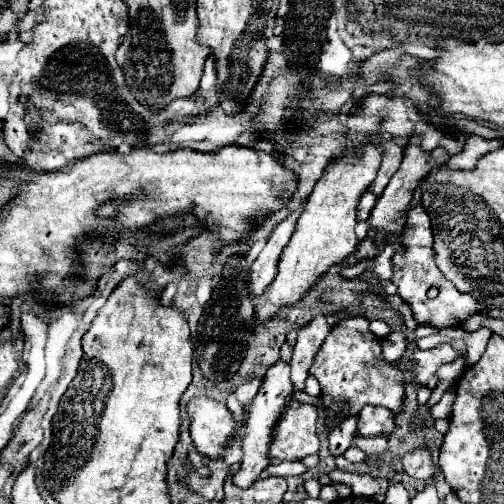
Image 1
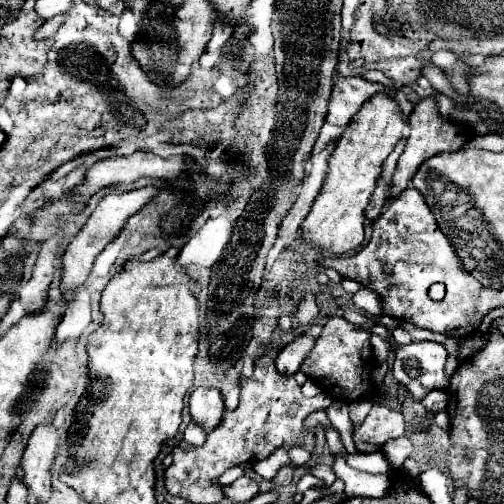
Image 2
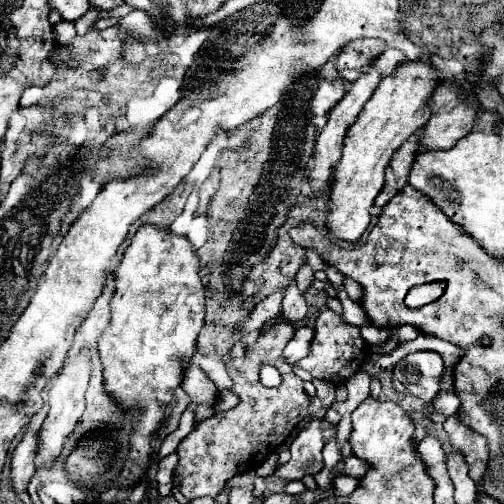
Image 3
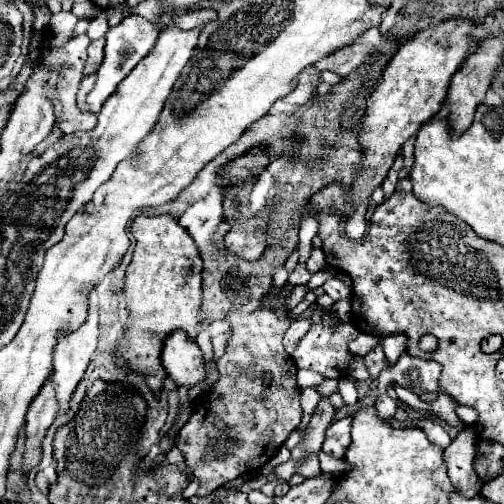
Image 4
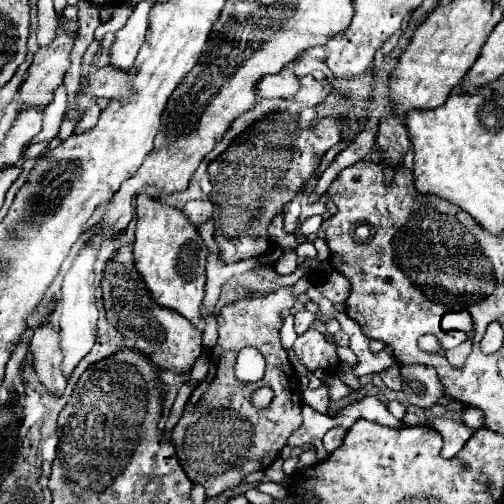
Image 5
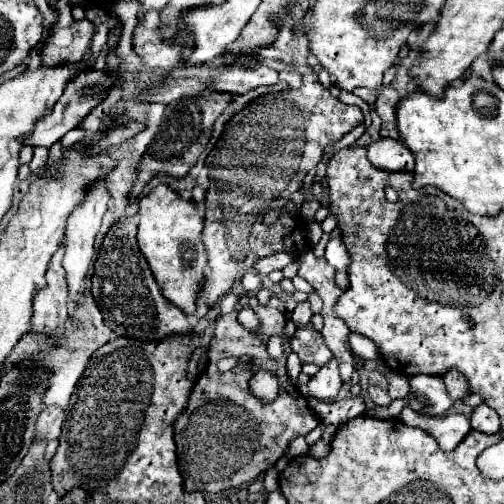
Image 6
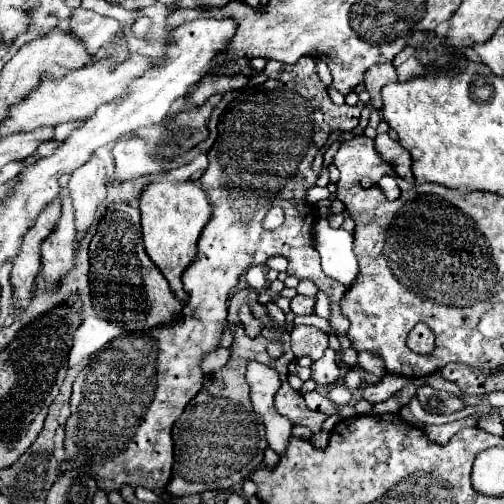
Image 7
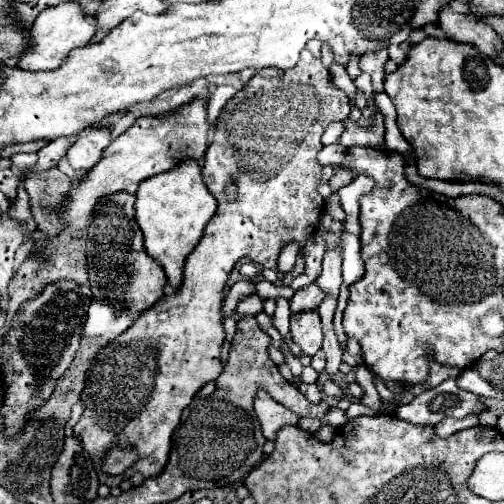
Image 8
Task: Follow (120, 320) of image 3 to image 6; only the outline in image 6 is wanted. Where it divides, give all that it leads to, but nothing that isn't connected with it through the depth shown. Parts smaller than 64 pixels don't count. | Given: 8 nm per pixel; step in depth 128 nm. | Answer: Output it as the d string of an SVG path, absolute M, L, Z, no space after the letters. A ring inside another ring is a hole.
M158 184L148 196L140 200L140 224L138 224L138 246L142 254L146 256L150 270L156 278L156 282L162 288L162 294L176 306L182 308L184 314L196 312L196 292L200 286L200 280L204 278L204 266L206 266L206 250L202 244L202 230L204 230L204 210L192 200L184 200L166 184Z

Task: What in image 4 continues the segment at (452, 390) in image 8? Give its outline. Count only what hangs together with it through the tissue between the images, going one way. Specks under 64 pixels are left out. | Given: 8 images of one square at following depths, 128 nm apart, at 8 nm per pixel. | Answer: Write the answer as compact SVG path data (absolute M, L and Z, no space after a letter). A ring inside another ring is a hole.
M402 354L392 368L386 368L380 374L380 386L388 386L390 382L398 382L402 388L412 392L438 392L440 364L436 360L422 360L408 354Z

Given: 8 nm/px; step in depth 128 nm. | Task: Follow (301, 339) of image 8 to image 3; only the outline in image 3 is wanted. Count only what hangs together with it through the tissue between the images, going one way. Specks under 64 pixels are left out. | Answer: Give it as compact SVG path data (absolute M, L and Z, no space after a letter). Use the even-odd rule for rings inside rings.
M324 310L316 318L310 352L306 358L298 360L296 366L308 370L314 378L326 380L330 384L344 384L352 374L358 372L366 356L368 356L368 344L362 340L360 328L344 322L334 310ZM358 358L360 358L360 364L358 364Z

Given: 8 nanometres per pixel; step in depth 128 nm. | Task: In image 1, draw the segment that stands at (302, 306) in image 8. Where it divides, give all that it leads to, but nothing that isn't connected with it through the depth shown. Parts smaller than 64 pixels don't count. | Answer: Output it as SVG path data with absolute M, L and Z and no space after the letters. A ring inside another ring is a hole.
M282 358L272 366L268 368L264 380L262 380L262 386L258 390L258 394L254 396L252 400L252 406L248 410L248 424L246 424L246 432L244 432L244 460L242 460L242 466L240 470L232 476L232 482L238 486L238 488L248 488L252 486L260 472L268 466L268 444L272 440L272 428L276 424L276 416L280 416L280 412L284 410L284 404L286 400L290 398L292 394L292 380L290 380L290 362L284 362Z

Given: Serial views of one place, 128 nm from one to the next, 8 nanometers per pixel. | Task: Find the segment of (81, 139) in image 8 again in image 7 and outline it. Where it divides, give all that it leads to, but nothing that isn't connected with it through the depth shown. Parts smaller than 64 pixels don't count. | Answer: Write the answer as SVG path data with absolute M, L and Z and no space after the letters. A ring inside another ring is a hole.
M92 154L92 158L76 168L72 172L72 178L68 182L68 190L74 198L74 212L76 212L76 230L78 230L78 240L86 234L96 206L106 198L106 182L110 178L110 172L114 168L112 158L100 158Z

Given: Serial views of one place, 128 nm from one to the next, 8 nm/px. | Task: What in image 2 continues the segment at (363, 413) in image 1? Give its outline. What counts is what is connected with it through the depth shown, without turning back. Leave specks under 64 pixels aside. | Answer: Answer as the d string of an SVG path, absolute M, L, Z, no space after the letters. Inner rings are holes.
M374 404L370 414L354 426L352 438L358 452L378 452L390 438L402 436L406 430L404 416L384 404Z

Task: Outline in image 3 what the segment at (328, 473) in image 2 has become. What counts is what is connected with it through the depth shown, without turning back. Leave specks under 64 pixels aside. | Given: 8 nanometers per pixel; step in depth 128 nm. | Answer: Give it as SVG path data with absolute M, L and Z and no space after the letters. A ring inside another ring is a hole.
M324 418L308 422L302 432L294 438L290 444L290 462L282 464L276 470L276 476L280 476L286 482L300 480L306 474L316 474L324 468L322 462L322 448L324 448L324 438L322 438L322 422Z

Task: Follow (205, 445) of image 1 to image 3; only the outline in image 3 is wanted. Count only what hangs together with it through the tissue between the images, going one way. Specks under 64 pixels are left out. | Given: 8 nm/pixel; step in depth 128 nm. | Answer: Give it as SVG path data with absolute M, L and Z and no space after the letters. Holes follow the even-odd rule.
M192 360L186 364L184 368L184 374L182 374L182 388L184 392L198 404L206 402L206 404L212 404L216 400L216 386L214 382L202 372L202 368L198 364L194 364Z

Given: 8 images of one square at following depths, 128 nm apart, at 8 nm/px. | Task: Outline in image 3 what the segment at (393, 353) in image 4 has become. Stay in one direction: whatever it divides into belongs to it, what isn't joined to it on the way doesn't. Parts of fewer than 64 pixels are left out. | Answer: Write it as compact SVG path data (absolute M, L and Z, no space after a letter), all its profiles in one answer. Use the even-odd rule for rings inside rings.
M398 326L398 328L392 328L390 330L390 338L398 338L398 344L404 344L404 342L410 342L414 338L418 338L418 330L414 326Z

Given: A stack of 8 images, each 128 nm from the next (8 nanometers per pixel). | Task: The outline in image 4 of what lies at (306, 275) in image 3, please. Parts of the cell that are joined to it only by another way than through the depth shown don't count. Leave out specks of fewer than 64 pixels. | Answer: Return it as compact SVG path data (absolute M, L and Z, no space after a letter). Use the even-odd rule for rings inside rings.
M304 214L302 222L300 222L300 262L306 262L310 258L312 252L312 238L318 232L318 222L316 222L316 214Z

